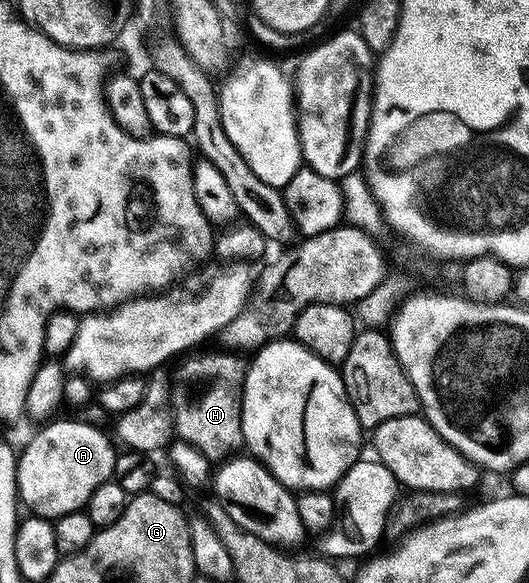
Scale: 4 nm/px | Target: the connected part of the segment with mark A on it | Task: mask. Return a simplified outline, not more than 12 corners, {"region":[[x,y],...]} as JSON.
{"region":[[92,425],[37,427],[16,462],[19,503],[81,511],[118,455]]}

